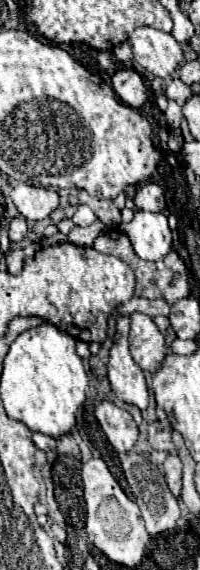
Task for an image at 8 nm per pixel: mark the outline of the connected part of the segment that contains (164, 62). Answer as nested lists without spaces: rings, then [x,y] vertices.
[[[142,26],[128,36],[128,44],[134,52],[134,60],[154,76],[170,76],[184,60],[182,46],[172,34]]]

